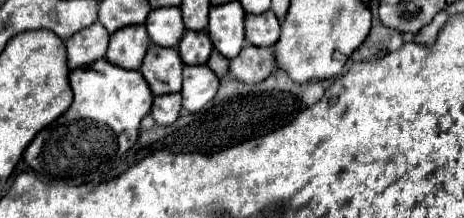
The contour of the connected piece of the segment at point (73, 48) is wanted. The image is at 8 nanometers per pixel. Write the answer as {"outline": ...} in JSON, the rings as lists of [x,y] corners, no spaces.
{"outline":[[[93,23],[89,29],[81,29],[81,33],[69,37],[69,41],[65,41],[69,69],[77,69],[105,57],[107,43],[109,31],[99,23]]]}

